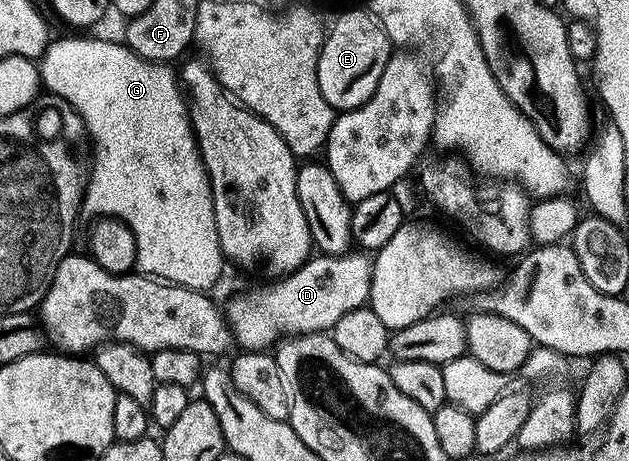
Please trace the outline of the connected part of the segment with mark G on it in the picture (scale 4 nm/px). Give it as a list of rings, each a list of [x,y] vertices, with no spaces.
[[[70,33],[67,39],[58,39],[55,41],[47,42],[45,51],[42,52],[40,56],[40,70],[42,72],[42,86],[48,92],[51,91],[51,96],[57,97],[61,102],[74,107],[79,113],[86,113],[86,110],[90,107],[90,115],[88,114],[88,130],[90,132],[90,141],[92,144],[92,166],[90,168],[90,182],[86,185],[86,198],[84,200],[85,210],[91,211],[94,217],[113,217],[116,219],[121,219],[122,222],[127,223],[132,229],[132,233],[136,237],[136,267],[139,272],[143,275],[149,275],[159,281],[165,281],[167,283],[176,283],[180,287],[191,287],[194,291],[205,291],[209,292],[211,290],[210,286],[217,281],[222,275],[222,263],[224,264],[224,256],[220,245],[218,244],[218,234],[216,233],[216,217],[214,216],[214,210],[212,209],[212,189],[210,188],[210,178],[206,172],[206,166],[202,163],[202,155],[198,151],[198,142],[194,139],[194,130],[190,124],[190,110],[186,108],[186,97],[182,89],[182,84],[180,82],[179,76],[176,74],[175,68],[173,71],[173,66],[164,63],[153,63],[151,59],[145,59],[136,54],[135,51],[130,50],[126,46],[125,42],[118,41],[118,43],[113,43],[110,39],[85,39],[85,34],[82,33]]]

